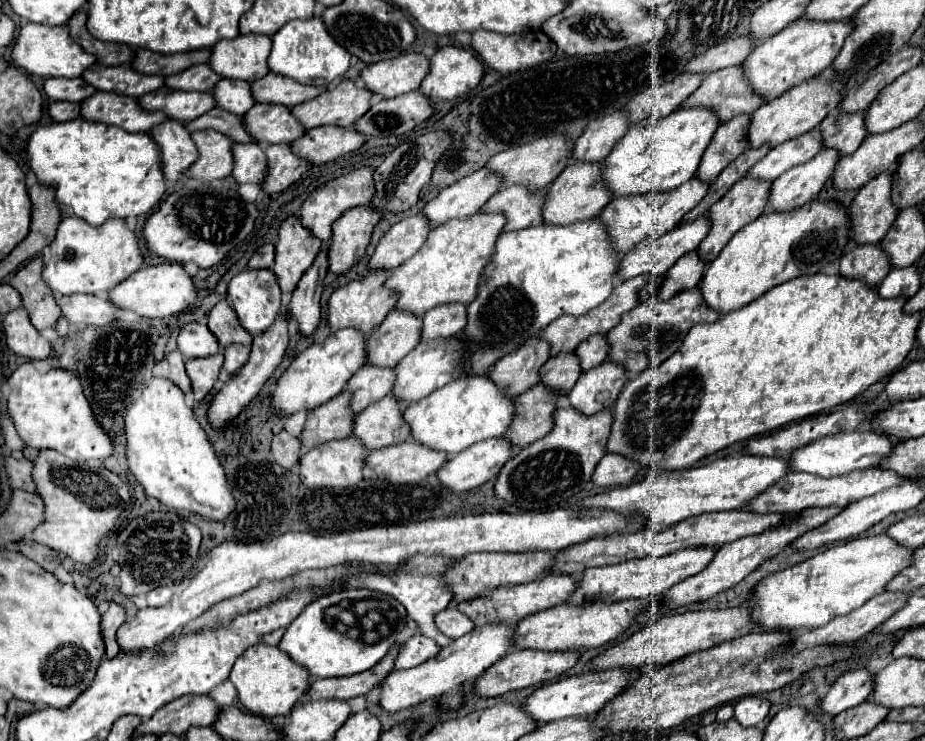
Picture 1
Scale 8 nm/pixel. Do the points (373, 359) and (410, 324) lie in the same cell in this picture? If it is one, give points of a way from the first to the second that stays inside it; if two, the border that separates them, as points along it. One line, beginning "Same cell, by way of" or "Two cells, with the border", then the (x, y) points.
Same cell, by way of (390, 338)

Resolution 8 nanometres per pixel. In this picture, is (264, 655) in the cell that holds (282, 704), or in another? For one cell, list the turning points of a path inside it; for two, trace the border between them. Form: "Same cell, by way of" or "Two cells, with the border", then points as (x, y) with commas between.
Same cell, by way of (284, 700), (274, 698)

